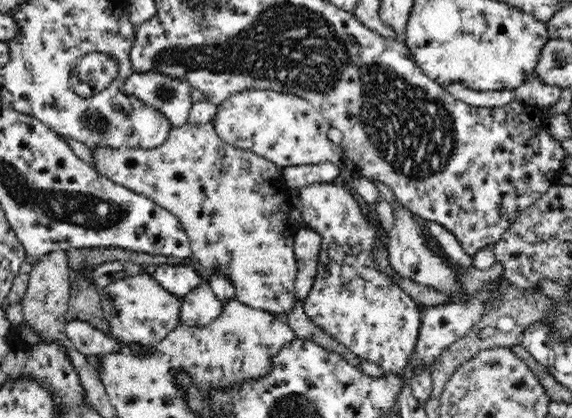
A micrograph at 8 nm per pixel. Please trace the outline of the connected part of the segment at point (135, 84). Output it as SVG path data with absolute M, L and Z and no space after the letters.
M131 74L125 82L125 92L129 96L135 96L149 108L155 108L165 116L169 122L169 128L175 130L179 126L185 126L189 120L191 104L191 84L185 80L175 80L167 74Z

